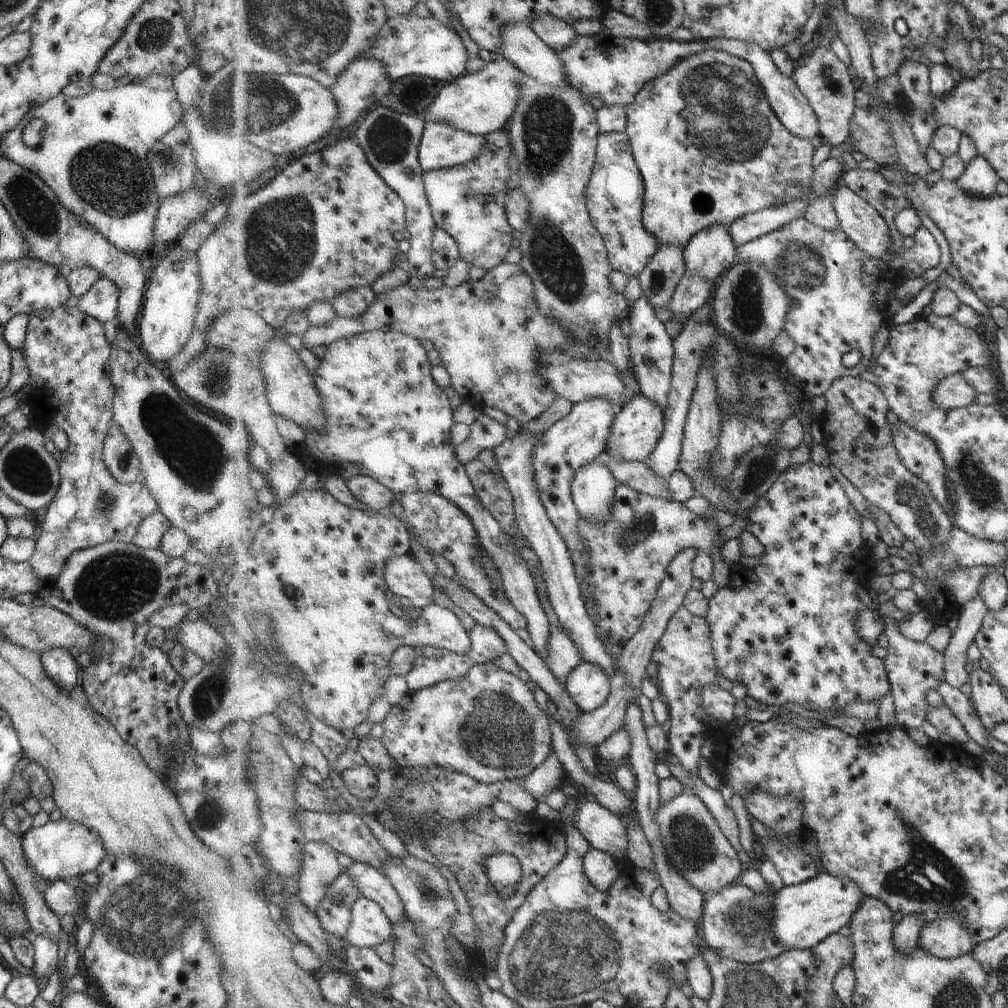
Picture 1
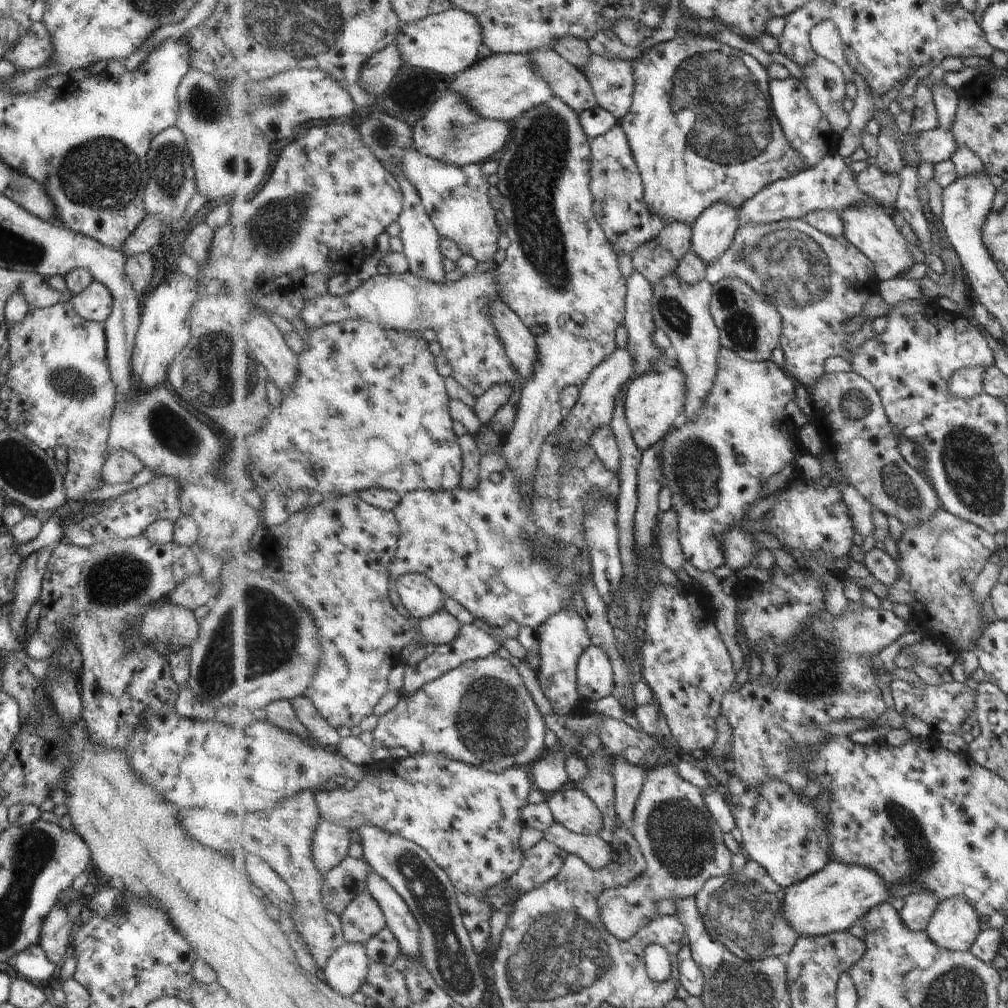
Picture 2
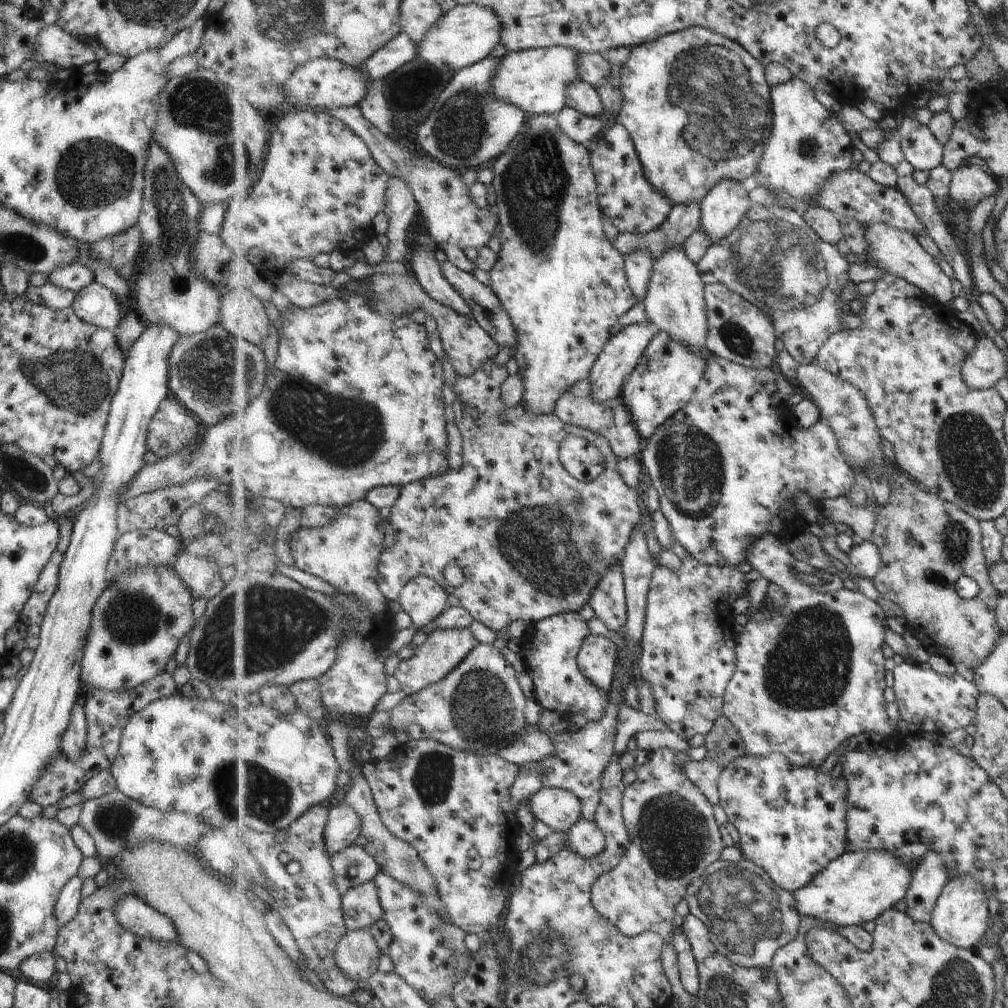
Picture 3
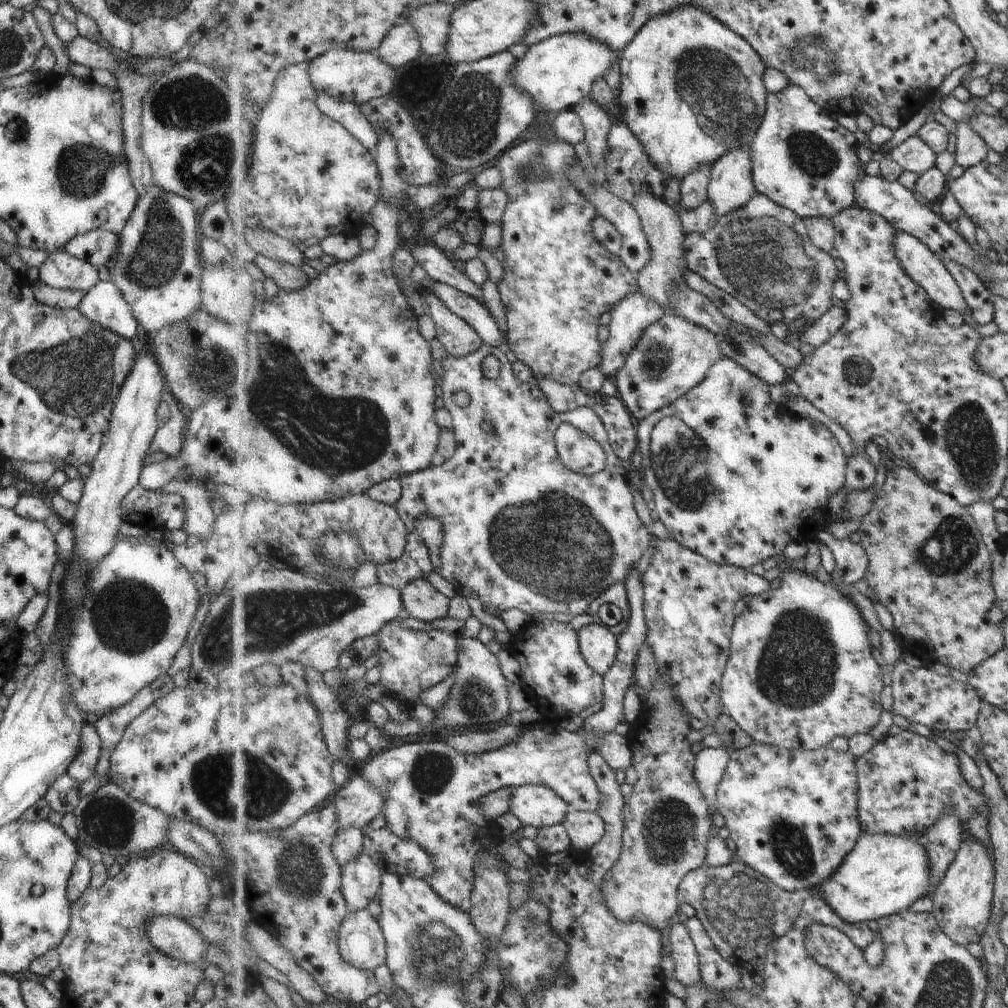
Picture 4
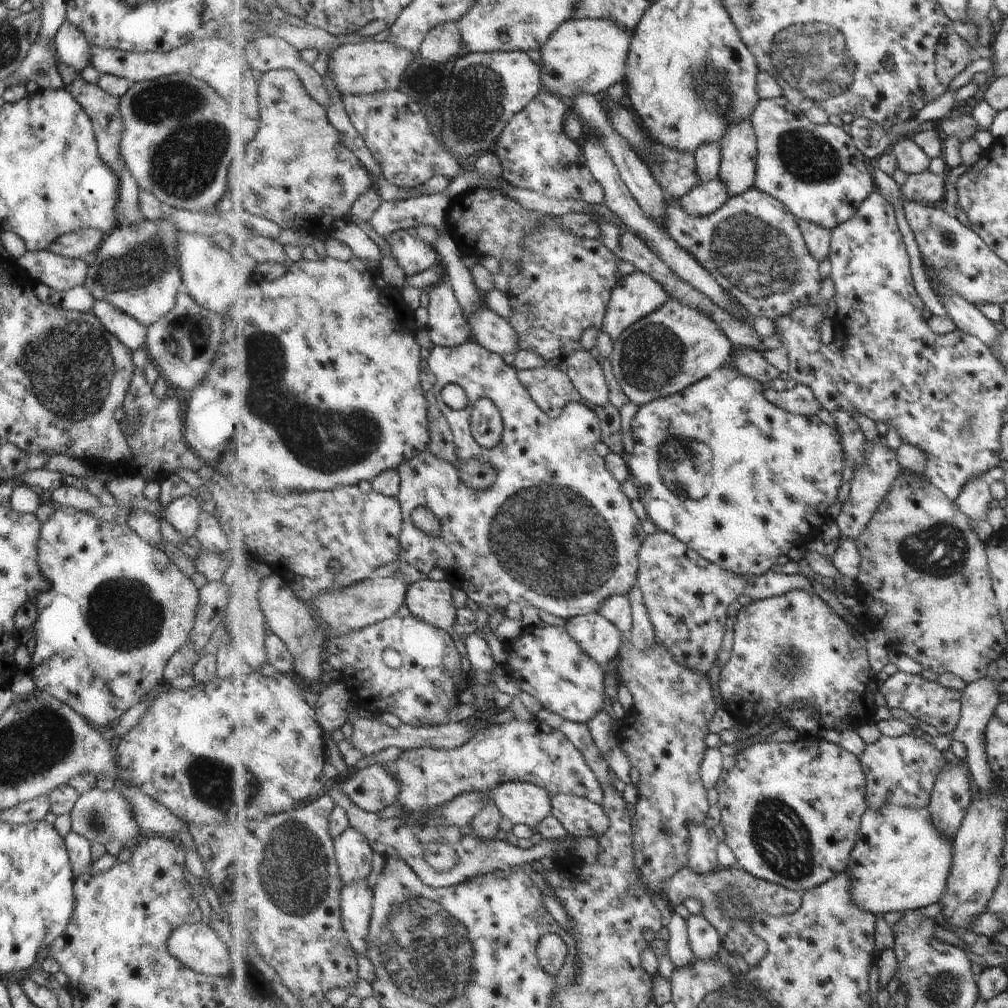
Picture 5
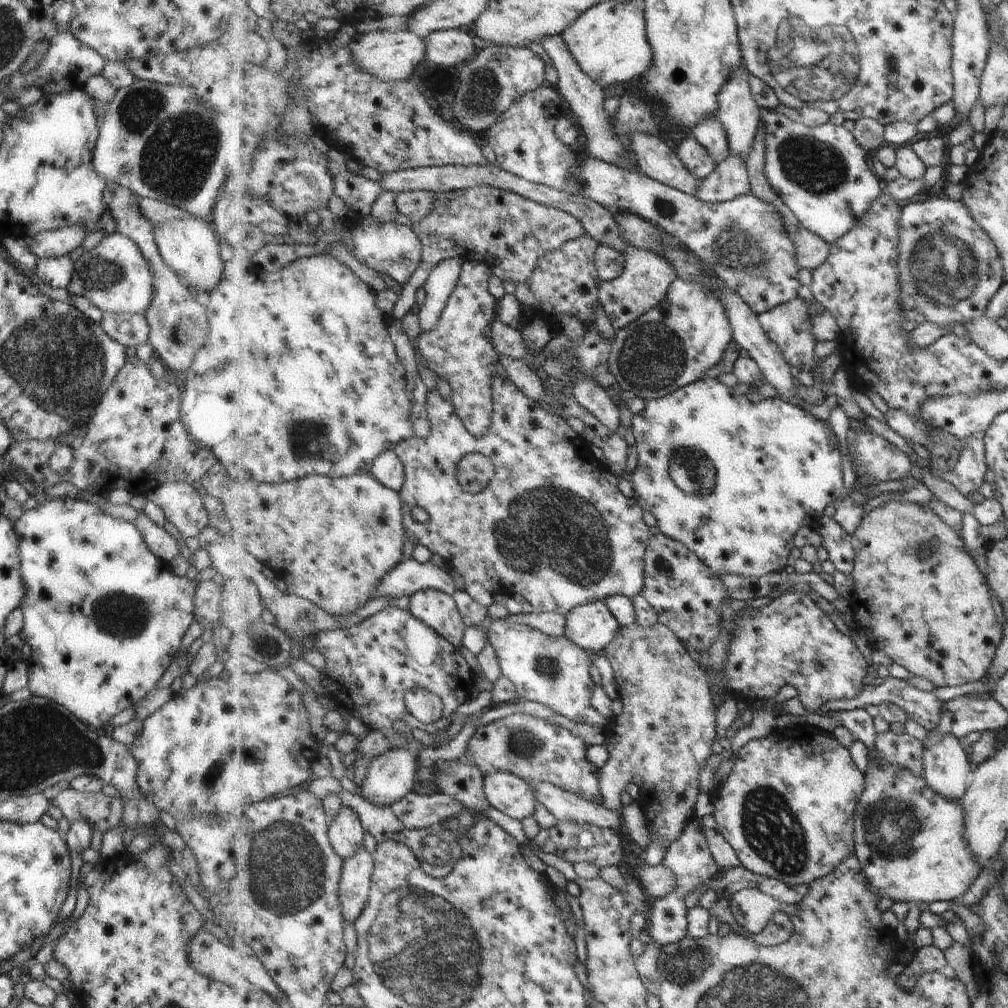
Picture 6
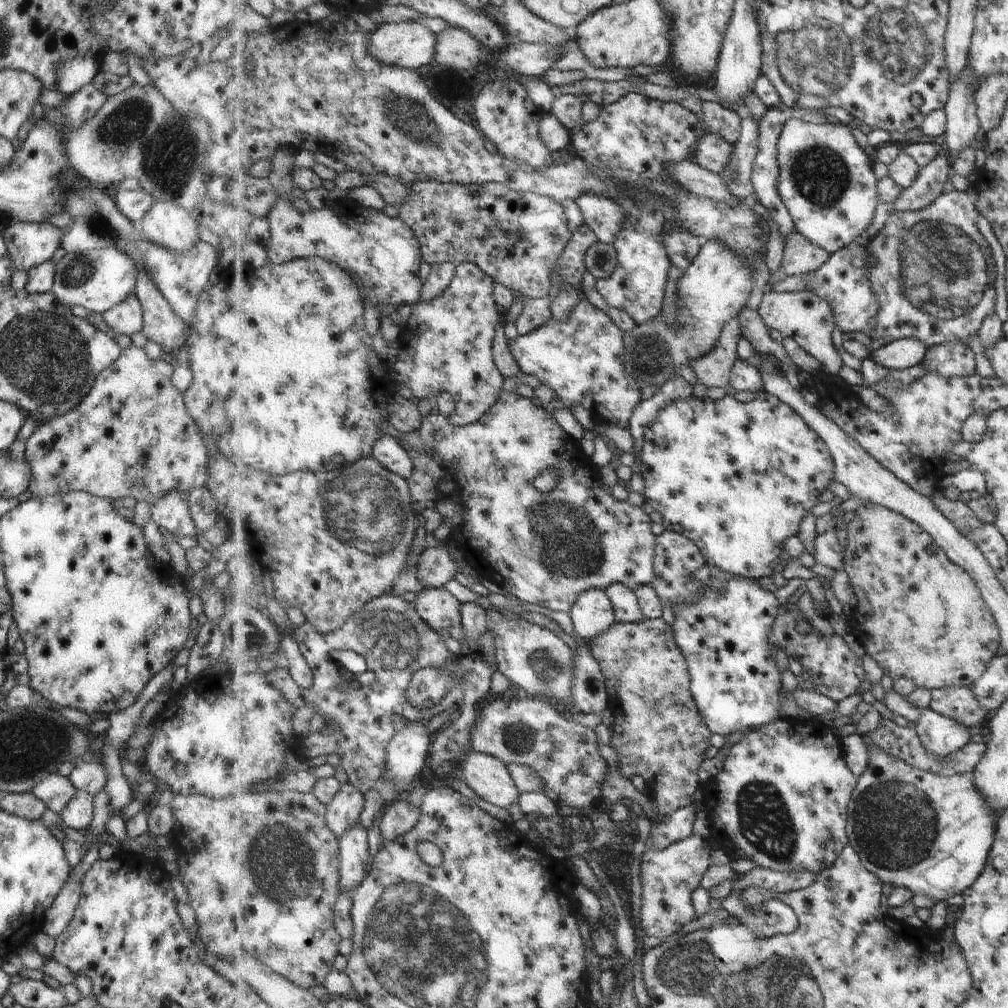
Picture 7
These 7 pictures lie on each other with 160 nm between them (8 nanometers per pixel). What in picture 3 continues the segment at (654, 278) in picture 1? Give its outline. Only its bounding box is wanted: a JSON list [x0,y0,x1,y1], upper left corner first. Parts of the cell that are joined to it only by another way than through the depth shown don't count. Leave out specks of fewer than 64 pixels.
[612,203,702,262]

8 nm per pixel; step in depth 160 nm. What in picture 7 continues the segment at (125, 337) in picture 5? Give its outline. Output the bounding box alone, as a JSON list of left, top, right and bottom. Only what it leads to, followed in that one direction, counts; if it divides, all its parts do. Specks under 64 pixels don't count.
[101,292,141,336]

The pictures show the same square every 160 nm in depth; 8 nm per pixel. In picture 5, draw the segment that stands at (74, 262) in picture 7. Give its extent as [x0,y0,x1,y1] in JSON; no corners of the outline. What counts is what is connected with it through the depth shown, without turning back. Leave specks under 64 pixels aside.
[83,220,181,327]

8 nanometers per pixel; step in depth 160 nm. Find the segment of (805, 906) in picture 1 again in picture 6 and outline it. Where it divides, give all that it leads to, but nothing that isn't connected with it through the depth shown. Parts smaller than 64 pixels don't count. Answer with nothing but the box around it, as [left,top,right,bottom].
[826,709,984,904]

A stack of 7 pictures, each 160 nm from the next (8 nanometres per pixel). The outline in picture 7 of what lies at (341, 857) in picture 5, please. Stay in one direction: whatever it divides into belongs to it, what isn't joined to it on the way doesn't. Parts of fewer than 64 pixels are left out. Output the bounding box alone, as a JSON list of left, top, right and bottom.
[326,782,365,839]

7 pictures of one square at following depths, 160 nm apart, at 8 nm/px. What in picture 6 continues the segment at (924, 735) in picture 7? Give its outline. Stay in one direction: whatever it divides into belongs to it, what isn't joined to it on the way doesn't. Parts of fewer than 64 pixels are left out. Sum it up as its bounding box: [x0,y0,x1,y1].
[923,728,973,800]

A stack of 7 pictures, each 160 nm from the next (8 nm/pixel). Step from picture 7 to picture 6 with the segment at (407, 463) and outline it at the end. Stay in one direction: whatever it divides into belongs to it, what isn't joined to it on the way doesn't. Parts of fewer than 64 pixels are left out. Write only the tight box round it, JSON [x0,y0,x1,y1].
[372,451,406,493]

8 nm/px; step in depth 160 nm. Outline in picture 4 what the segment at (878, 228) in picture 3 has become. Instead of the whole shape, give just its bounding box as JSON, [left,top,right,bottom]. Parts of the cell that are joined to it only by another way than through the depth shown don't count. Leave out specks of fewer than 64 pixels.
[895,231,979,328]

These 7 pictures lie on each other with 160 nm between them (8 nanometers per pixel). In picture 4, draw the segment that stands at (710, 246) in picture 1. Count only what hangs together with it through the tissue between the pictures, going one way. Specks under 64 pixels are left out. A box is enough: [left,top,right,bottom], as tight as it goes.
[708,149,758,220]

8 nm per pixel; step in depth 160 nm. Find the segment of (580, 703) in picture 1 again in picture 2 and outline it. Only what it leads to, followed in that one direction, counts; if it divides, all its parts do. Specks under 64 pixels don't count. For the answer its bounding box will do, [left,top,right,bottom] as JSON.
[578,645,616,702]

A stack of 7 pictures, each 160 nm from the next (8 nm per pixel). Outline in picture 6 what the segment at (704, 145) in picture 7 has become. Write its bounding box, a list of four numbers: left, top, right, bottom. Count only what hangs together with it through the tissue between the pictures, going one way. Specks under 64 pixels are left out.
[676,137,717,180]

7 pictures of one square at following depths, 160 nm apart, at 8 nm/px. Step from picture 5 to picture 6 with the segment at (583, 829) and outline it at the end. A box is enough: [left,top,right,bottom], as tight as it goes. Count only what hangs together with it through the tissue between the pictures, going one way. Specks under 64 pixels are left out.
[529,782,624,830]

